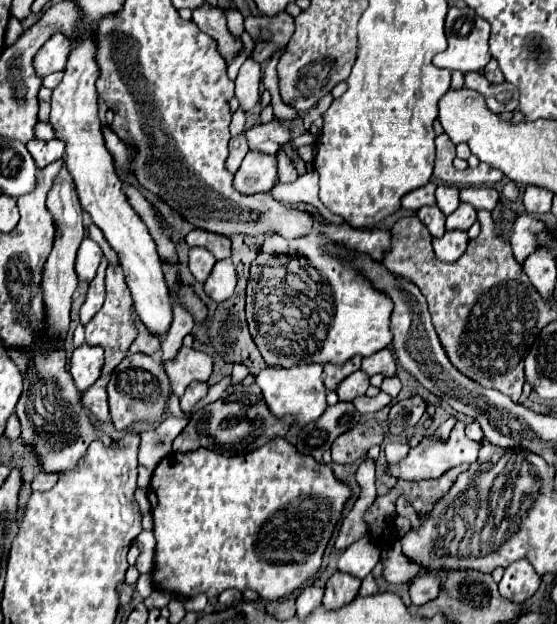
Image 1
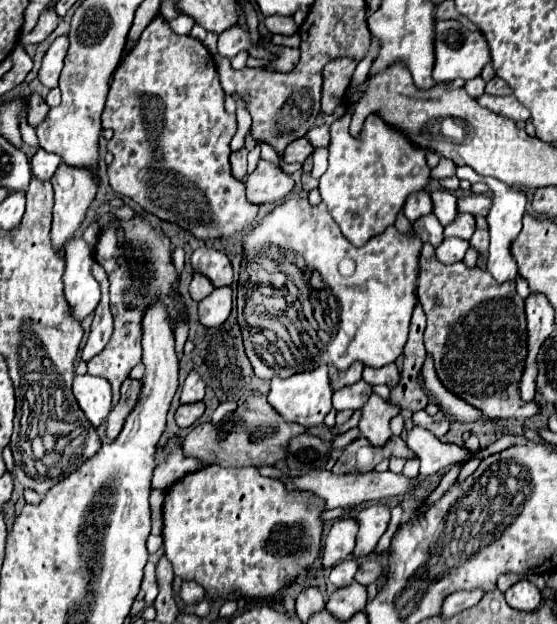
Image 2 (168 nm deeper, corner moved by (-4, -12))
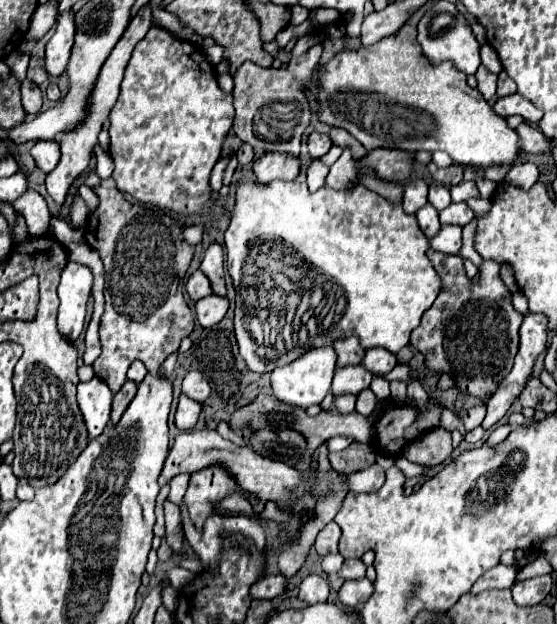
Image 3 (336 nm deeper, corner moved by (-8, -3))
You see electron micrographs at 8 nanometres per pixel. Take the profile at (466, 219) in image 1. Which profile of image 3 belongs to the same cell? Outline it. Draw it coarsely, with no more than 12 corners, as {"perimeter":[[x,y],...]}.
{"perimeter":[[466,203],[440,211],[442,225],[468,225],[474,219]]}

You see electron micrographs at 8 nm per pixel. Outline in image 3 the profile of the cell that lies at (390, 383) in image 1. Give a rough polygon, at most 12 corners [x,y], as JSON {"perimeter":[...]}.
{"perimeter":[[372,389],[358,395],[356,411],[370,415],[378,403]]}

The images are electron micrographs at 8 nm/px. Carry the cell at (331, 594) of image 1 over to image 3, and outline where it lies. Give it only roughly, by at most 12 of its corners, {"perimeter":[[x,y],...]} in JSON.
{"perimeter":[[366,577],[344,581],[338,599],[346,607],[362,607],[374,587]]}

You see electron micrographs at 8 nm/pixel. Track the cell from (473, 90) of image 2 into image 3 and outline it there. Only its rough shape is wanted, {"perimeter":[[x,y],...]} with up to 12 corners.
{"perimeter":[[480,65],[478,91],[486,99],[496,95],[496,75]]}

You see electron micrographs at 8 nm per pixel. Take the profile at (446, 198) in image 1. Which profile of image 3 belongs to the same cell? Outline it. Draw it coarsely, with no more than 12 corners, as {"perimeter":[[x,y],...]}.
{"perimeter":[[440,183],[430,185],[428,201],[438,211],[452,203],[450,189]]}

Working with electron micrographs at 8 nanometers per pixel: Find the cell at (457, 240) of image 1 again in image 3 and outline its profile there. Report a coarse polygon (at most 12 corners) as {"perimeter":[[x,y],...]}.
{"perimeter":[[442,225],[430,247],[446,255],[458,255],[462,227]]}

